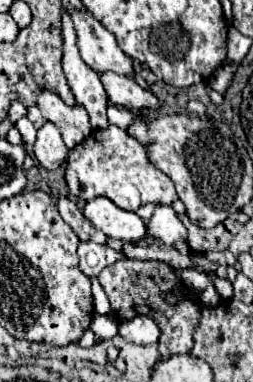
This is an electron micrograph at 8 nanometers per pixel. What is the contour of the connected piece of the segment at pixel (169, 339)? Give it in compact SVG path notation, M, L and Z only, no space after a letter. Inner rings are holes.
M118 260L112 266L104 268L98 274L98 280L110 300L110 308L112 308L112 316L118 322L124 320L132 320L136 314L146 314L150 318L154 318L162 330L160 336L160 354L162 360L168 360L170 356L176 354L188 354L192 350L192 332L196 328L196 322L200 320L200 306L192 300L182 300L178 306L170 306L162 300L160 292L170 292L170 290L180 290L182 284L180 280L174 276L174 272L170 270L168 264L164 262L142 262L142 260Z

